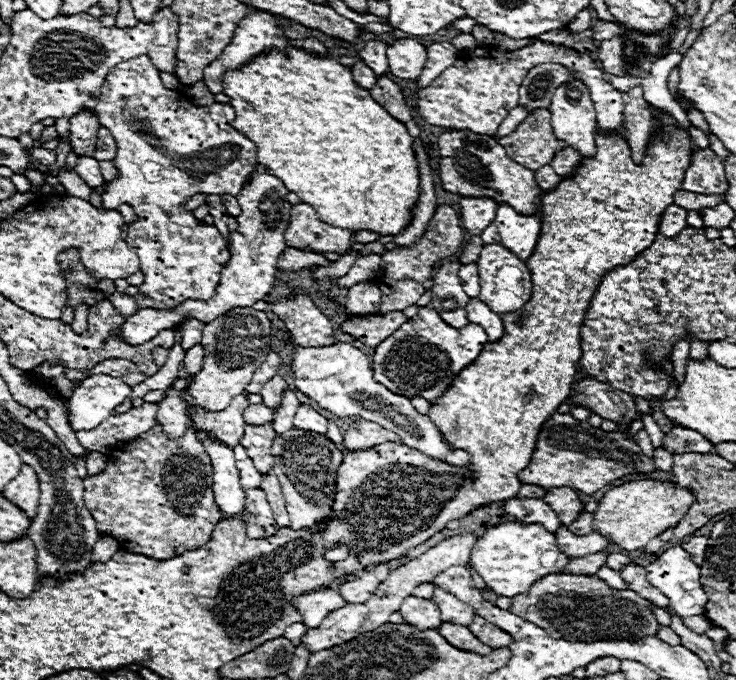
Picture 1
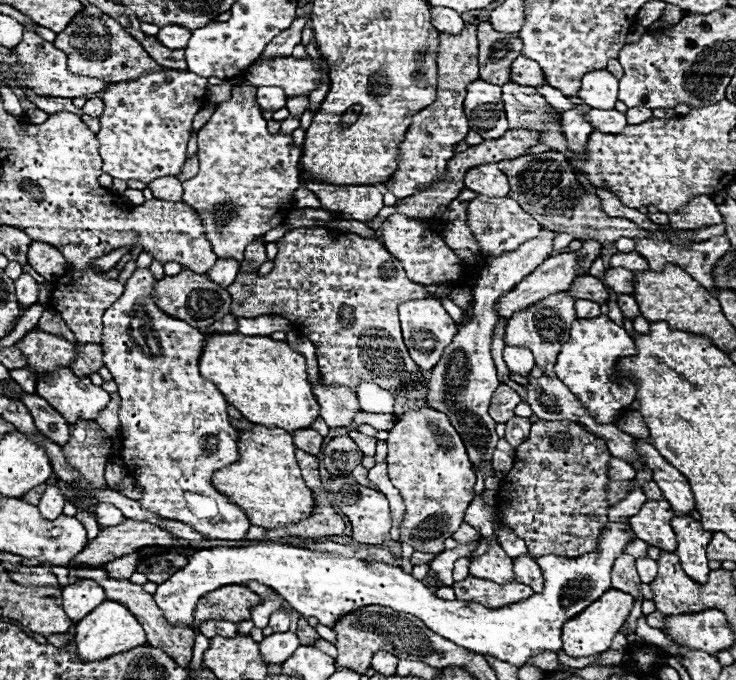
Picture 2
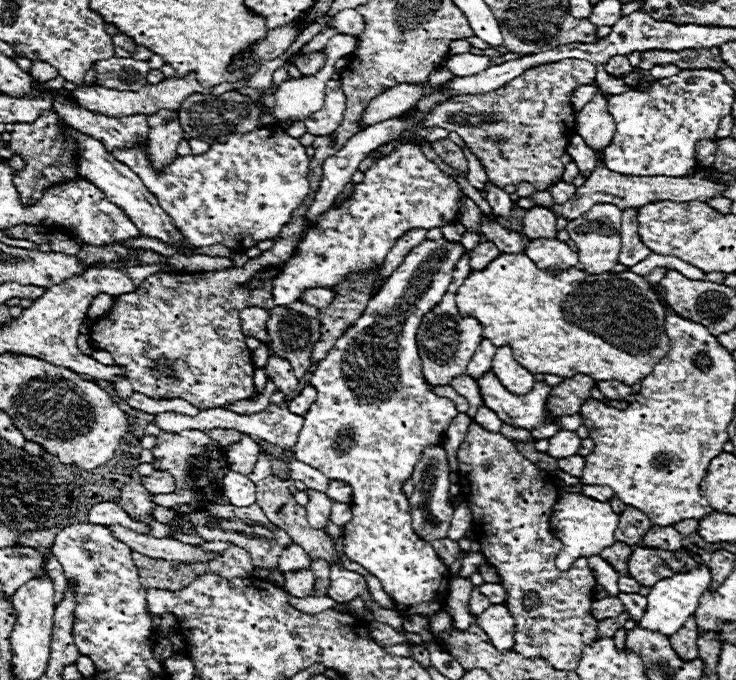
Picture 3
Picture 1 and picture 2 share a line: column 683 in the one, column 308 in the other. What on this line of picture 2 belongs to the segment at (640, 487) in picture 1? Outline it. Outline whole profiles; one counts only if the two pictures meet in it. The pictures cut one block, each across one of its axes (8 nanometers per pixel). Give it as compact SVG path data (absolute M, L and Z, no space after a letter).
M266 426L240 430L238 450L240 458L234 464L218 470L212 478L218 492L244 508L254 526L262 526L266 530L276 530L280 526L310 518L314 510L314 496L302 480L298 462L294 458L296 448L290 432Z

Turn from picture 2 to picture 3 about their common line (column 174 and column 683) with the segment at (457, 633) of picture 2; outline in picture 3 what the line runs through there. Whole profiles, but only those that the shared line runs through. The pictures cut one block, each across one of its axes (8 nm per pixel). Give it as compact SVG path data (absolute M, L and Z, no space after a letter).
M698 564L696 568L692 568L688 572L678 572L672 578L666 578L666 580L654 584L652 592L646 596L648 598L648 610L642 616L642 620L638 622L638 626L658 630L666 636L672 636L674 632L678 632L678 628L682 628L686 618L696 612L700 596L710 588L710 582L712 582L710 568L706 564Z

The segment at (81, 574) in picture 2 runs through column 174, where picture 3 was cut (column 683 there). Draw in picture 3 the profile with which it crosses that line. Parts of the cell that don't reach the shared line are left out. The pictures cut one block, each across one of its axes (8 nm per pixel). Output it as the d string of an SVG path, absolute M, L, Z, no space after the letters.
M690 616L690 620L686 620L686 624L674 634L670 636L672 648L674 652L682 658L682 660L696 660L698 658L698 646L696 646L696 620L694 616Z

